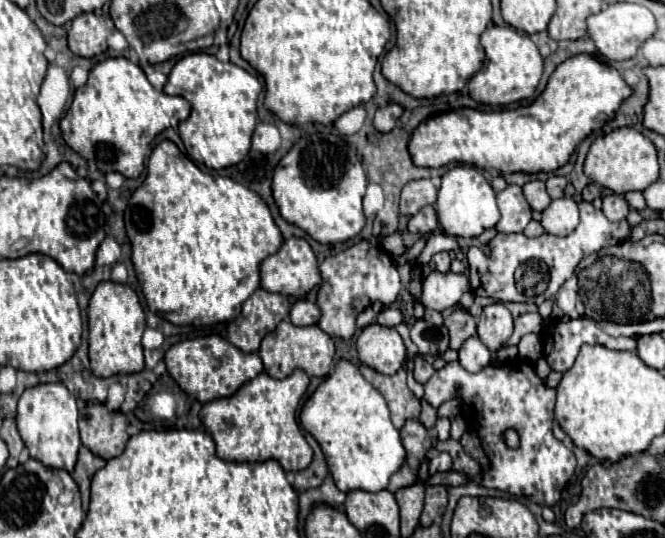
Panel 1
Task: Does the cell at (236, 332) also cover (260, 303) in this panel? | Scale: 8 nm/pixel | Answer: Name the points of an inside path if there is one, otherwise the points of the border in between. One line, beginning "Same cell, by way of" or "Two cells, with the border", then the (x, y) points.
Same cell, by way of (261, 324)

